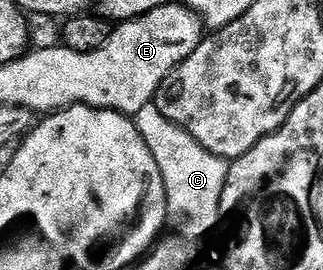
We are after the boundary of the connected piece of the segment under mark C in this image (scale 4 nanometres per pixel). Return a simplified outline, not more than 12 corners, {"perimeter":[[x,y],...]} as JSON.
{"perimeter":[[155,101],[134,121],[179,237],[221,221],[228,162],[166,120]]}

